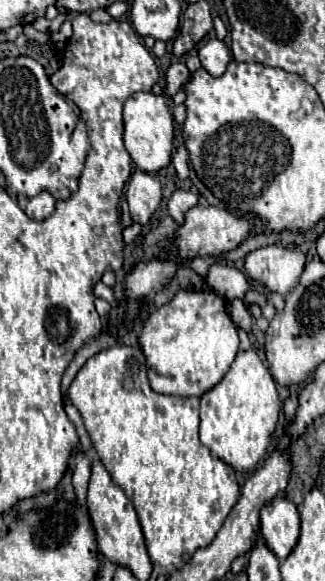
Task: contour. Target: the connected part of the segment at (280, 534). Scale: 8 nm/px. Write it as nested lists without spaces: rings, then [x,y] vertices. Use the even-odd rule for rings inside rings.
[[[274,496],[260,512],[260,532],[266,546],[284,560],[300,536],[300,520],[296,506],[284,496]]]

